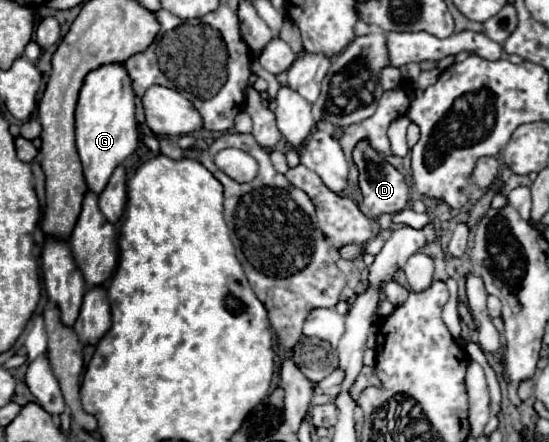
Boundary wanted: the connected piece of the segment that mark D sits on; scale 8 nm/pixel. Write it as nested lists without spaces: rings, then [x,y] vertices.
[[[357,143],[357,147],[353,147],[353,163],[357,163],[357,169],[359,169],[359,191],[363,195],[361,211],[367,217],[375,219],[383,213],[393,215],[407,207],[409,187],[405,183],[405,177],[383,155],[377,155],[377,151],[373,151],[373,147],[369,147],[369,143]]]

